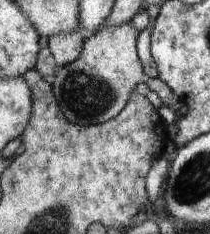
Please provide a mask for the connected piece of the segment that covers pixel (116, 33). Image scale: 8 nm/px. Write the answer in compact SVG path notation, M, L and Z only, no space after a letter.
M126 21L116 26L105 26L84 40L79 59L66 66L56 66L55 80L52 83L54 97L59 111L67 121L78 126L100 124L117 117L130 98L130 93L139 83L146 83L151 91L158 93L163 105L176 113L175 122L166 126L169 140L178 134L176 123L187 113L187 107L167 87L166 83L150 78L143 72L137 56L136 41L138 29Z

